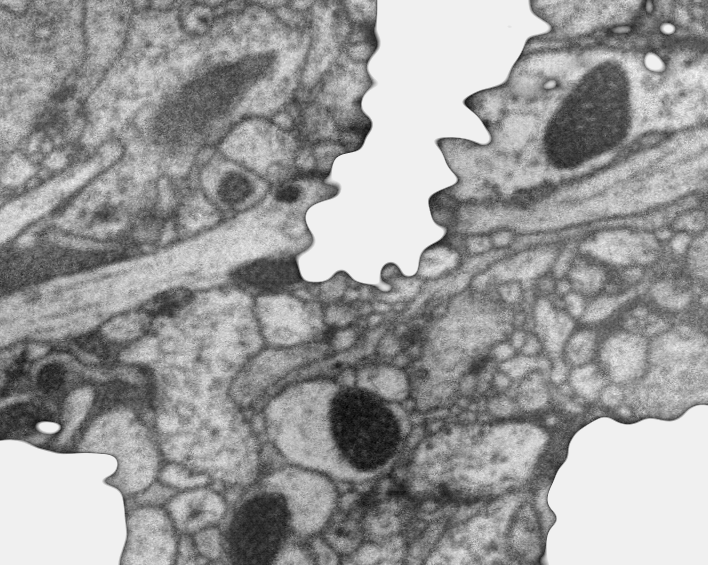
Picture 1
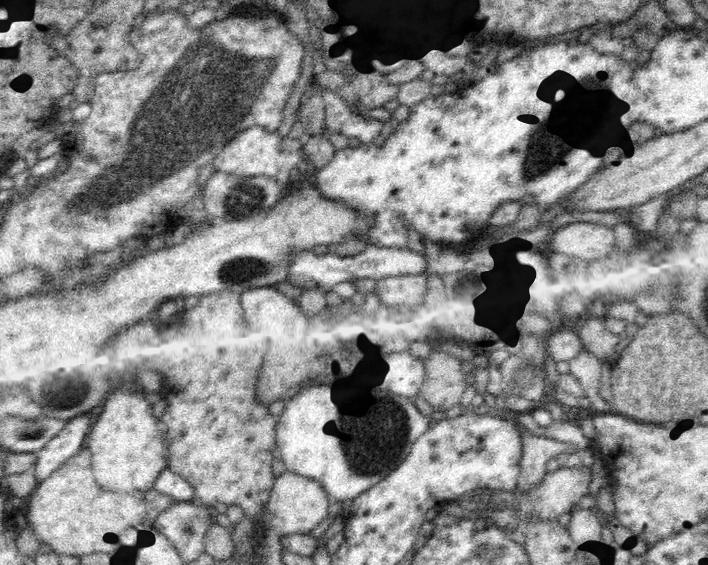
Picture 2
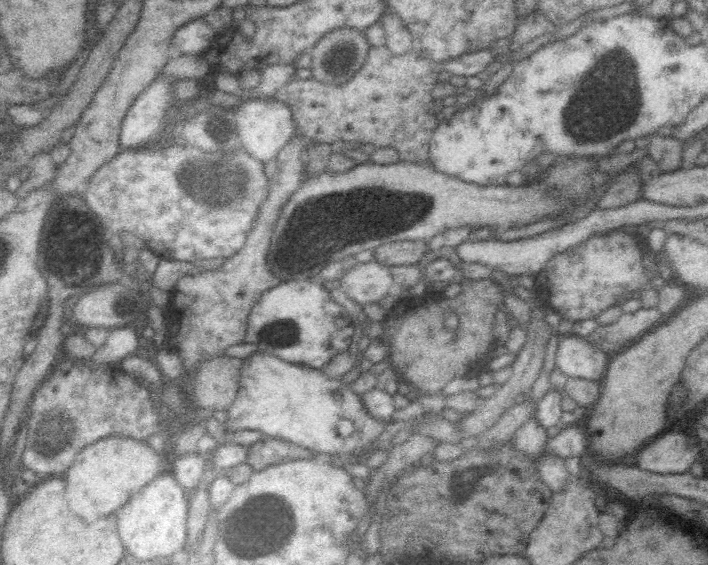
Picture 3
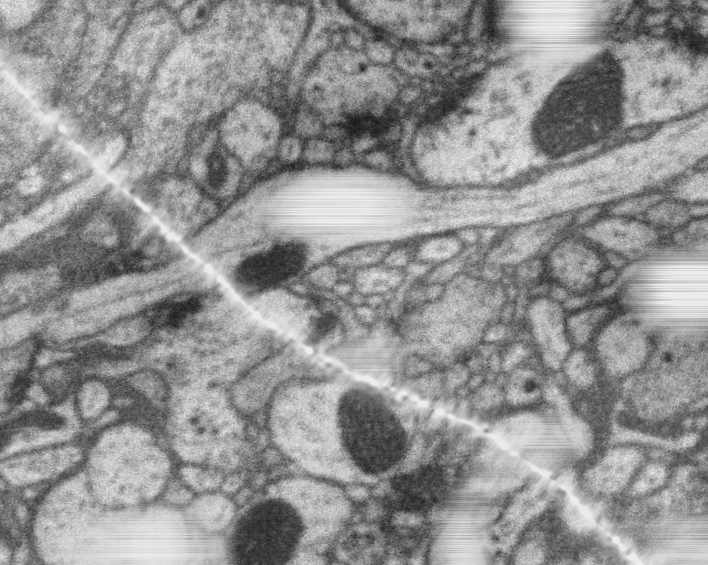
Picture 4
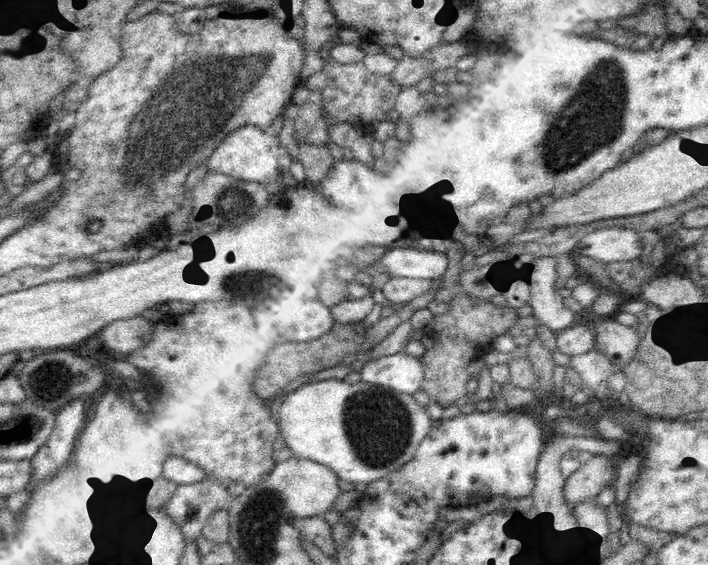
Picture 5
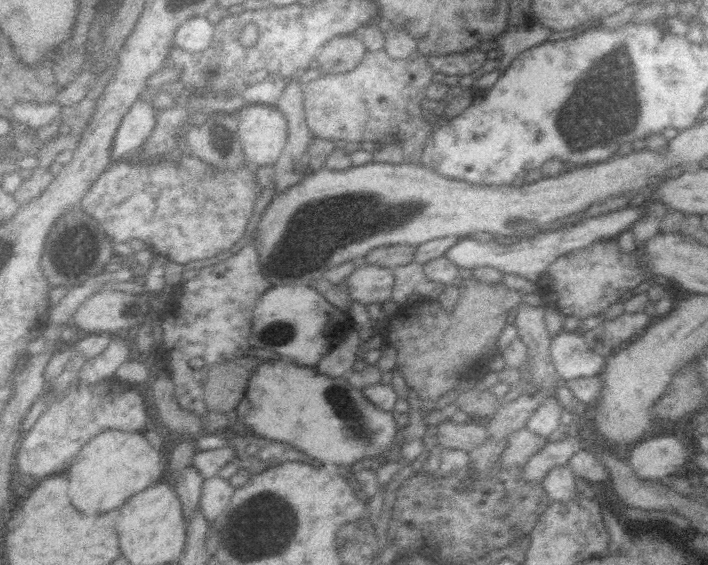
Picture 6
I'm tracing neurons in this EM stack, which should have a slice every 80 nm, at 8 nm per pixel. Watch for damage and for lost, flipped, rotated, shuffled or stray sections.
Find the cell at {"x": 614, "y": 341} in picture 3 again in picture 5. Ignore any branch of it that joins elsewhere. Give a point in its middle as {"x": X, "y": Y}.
{"x": 575, "y": 341}

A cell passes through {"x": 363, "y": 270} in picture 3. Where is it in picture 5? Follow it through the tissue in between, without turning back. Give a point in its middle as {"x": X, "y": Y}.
{"x": 398, "y": 291}

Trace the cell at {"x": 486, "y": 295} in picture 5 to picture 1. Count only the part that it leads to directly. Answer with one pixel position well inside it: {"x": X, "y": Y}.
{"x": 525, "y": 267}

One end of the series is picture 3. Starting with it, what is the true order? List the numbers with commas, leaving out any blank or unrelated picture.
3, 6, 4, 1, 5, 2

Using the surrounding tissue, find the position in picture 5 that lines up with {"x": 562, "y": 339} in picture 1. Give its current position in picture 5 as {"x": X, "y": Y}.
{"x": 566, "y": 329}

